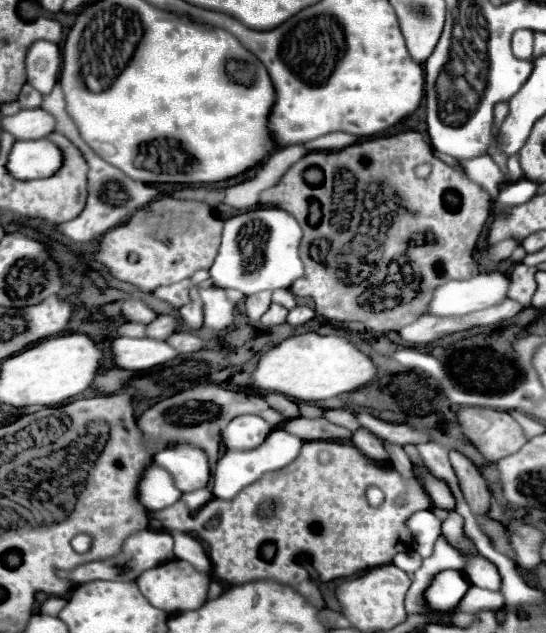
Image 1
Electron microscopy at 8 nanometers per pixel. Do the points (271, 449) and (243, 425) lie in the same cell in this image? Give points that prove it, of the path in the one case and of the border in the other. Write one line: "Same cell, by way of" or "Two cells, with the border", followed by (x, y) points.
Two cells, with the border (227, 452), (255, 450), (265, 442), (273, 427)

